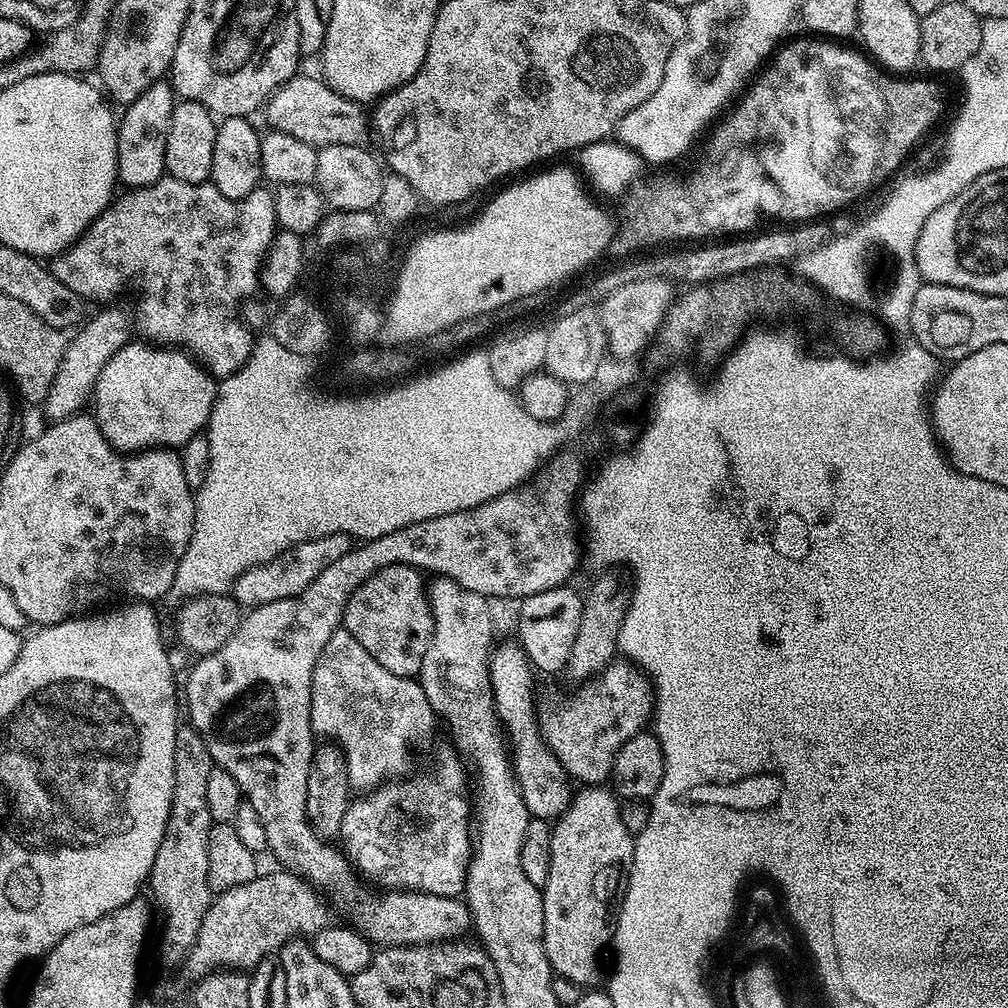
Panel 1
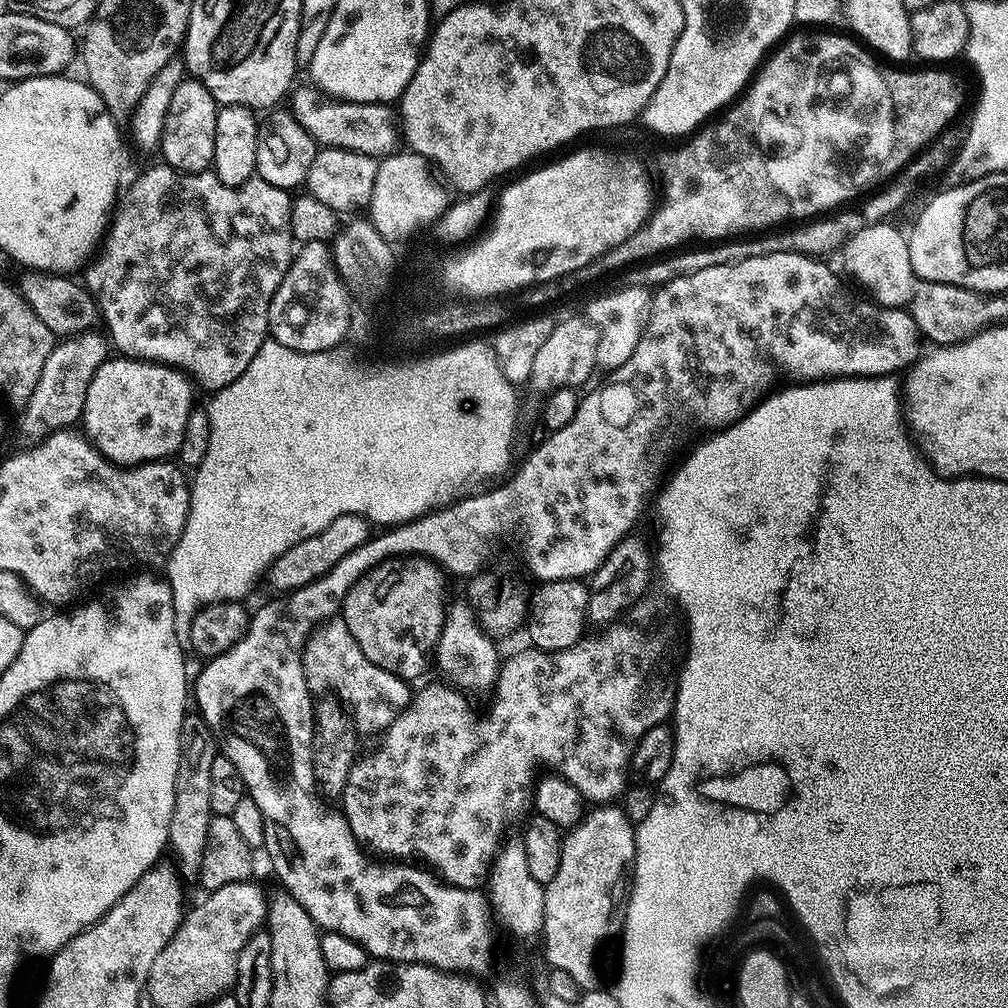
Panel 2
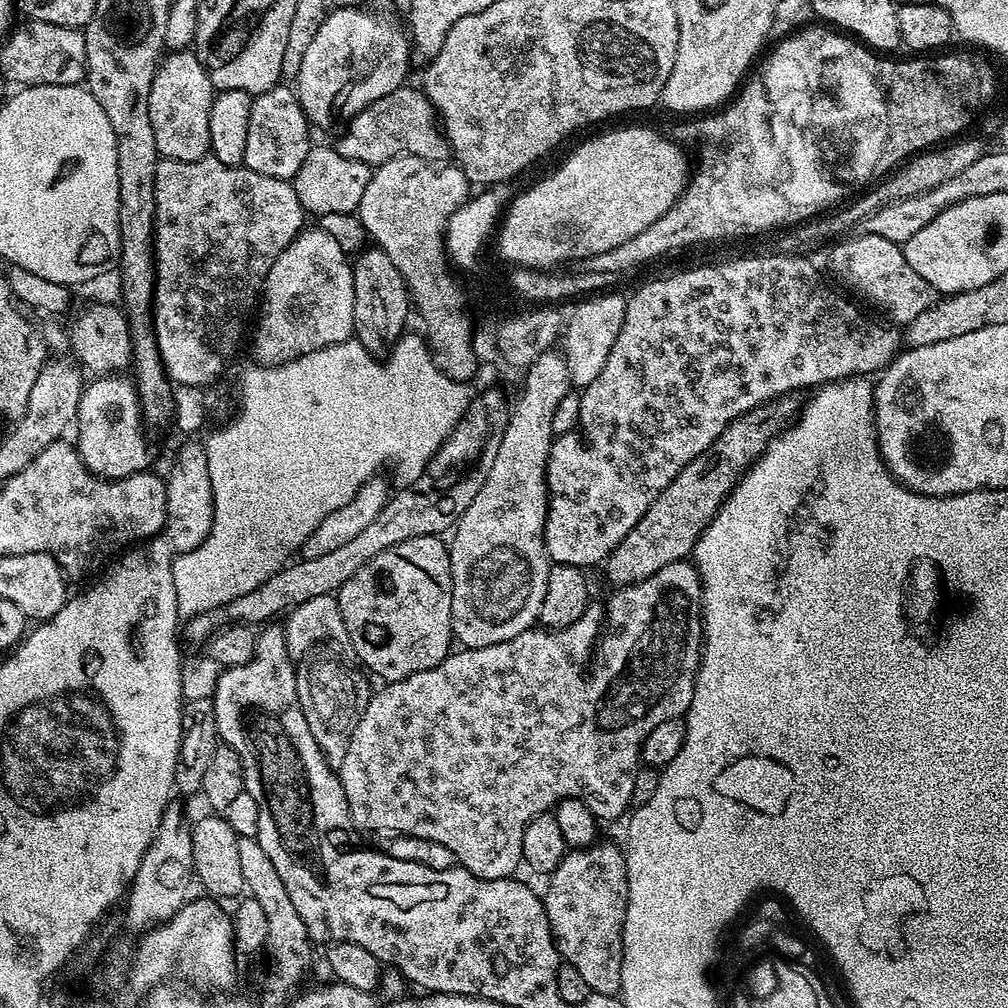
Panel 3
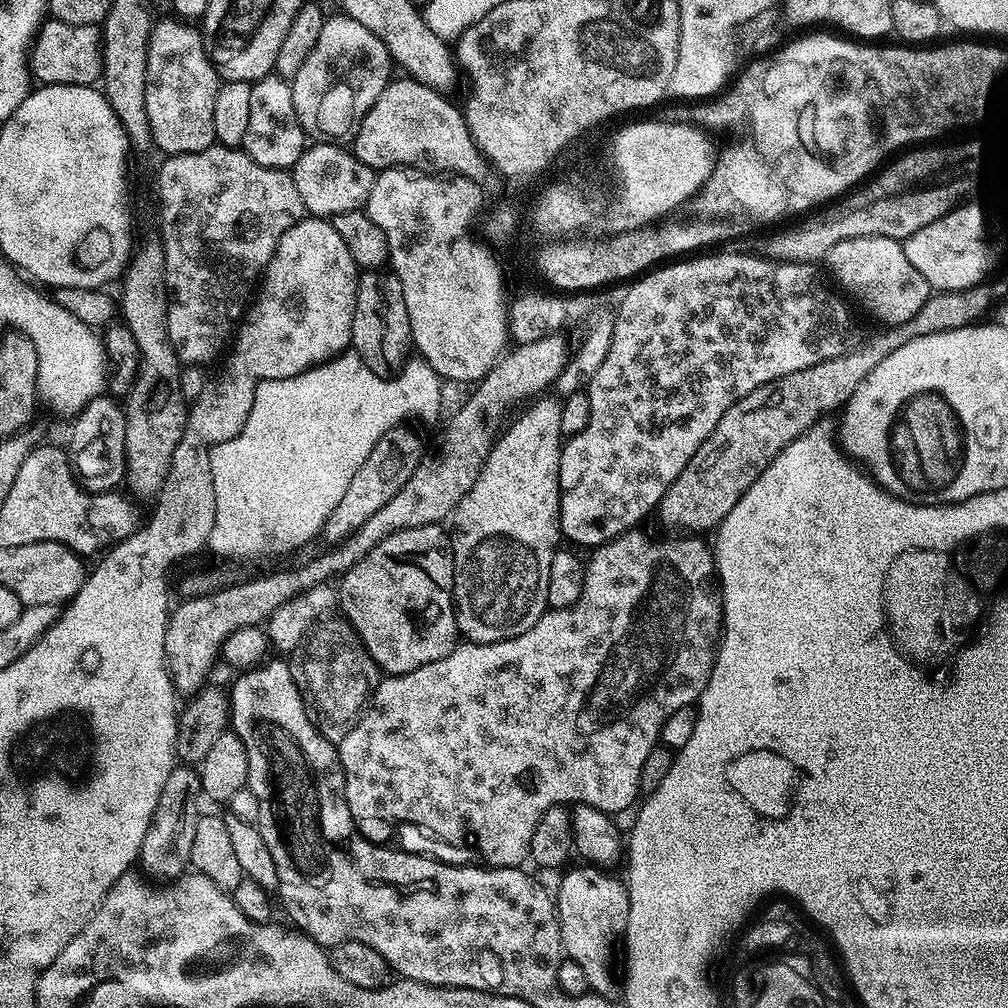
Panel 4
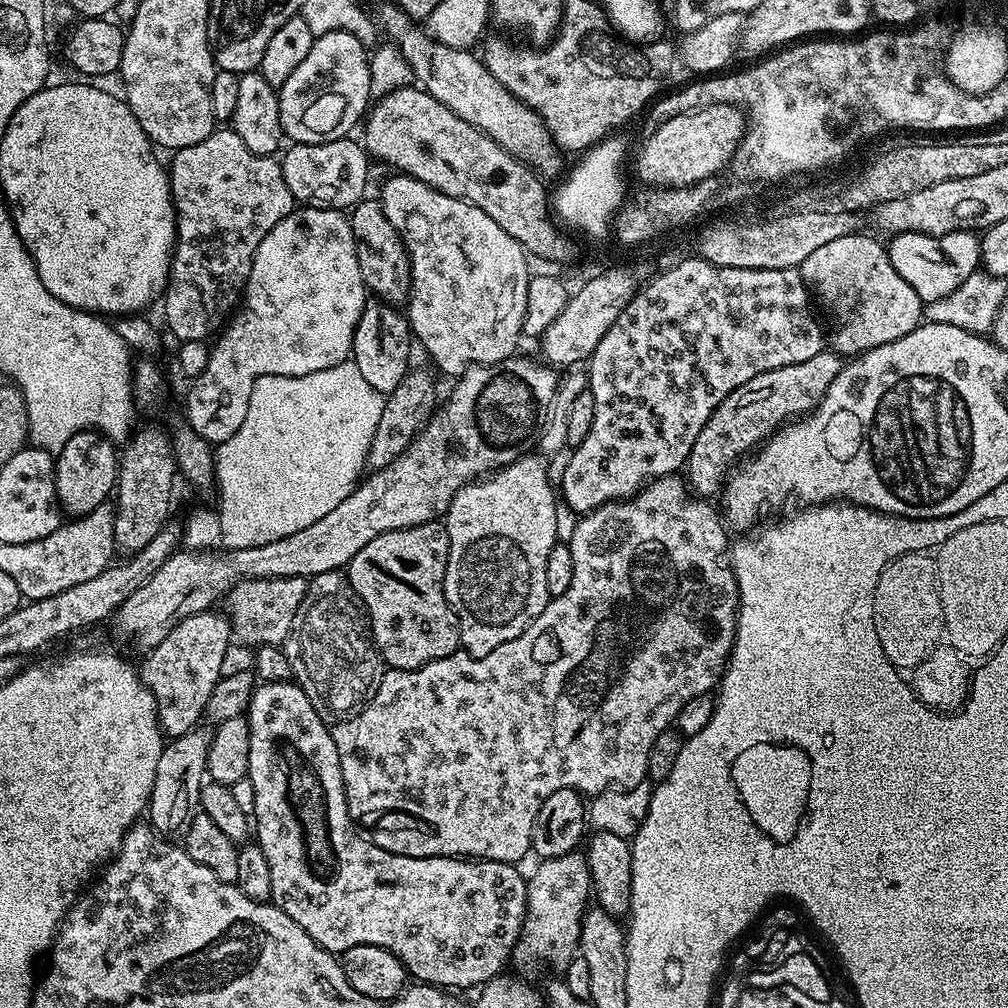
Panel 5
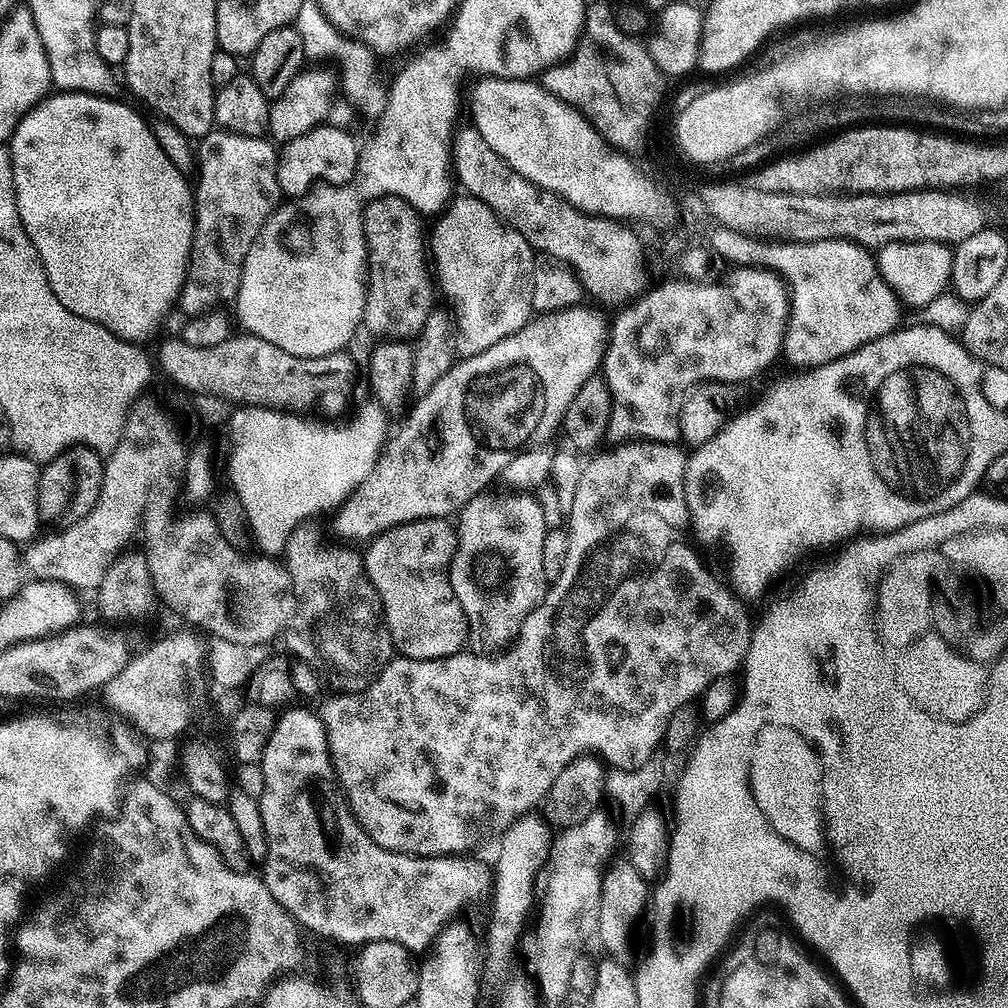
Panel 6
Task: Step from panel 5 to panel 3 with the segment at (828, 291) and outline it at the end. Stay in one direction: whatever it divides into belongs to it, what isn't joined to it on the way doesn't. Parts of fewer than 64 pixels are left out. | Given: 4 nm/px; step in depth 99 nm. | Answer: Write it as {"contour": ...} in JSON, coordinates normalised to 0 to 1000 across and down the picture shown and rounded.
{"contour":[[[856,232],[842,233],[842,238],[834,237],[825,250],[825,266],[850,290],[858,294],[869,306],[878,310],[886,322],[896,323],[911,315],[915,308],[919,308],[927,298],[927,287],[899,260],[897,247],[892,242],[871,234]]]}

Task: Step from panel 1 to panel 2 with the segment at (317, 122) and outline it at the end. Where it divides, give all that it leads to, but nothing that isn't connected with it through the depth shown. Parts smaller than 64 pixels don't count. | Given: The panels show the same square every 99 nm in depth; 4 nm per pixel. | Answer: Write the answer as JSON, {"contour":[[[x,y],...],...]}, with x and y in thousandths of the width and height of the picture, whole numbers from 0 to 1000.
{"contour":[[[295,86],[289,92],[288,110],[292,118],[309,133],[314,144],[322,147],[342,147],[348,151],[374,157],[388,155],[390,151],[394,150],[396,143],[393,142],[398,142],[399,131],[395,126],[394,112],[386,104],[356,103],[346,99],[336,100],[328,97],[319,98],[316,87],[305,86]]]}

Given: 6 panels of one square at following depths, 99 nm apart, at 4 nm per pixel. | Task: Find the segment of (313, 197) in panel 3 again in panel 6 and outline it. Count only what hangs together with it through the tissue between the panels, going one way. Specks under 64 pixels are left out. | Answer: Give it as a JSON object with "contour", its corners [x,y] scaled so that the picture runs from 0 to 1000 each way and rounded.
{"contour":[[[318,125],[300,133],[300,137],[285,140],[277,148],[274,168],[278,189],[283,195],[297,196],[314,185],[345,183],[354,174],[355,139],[337,127]]]}

